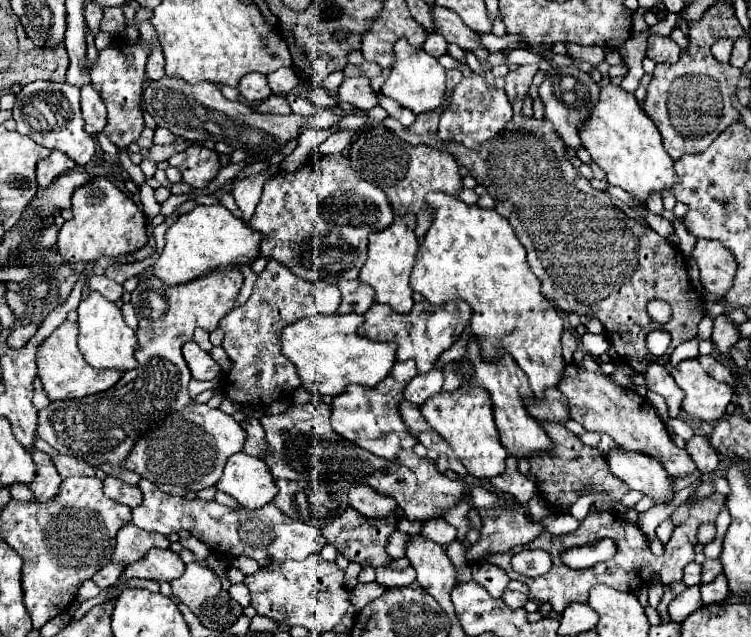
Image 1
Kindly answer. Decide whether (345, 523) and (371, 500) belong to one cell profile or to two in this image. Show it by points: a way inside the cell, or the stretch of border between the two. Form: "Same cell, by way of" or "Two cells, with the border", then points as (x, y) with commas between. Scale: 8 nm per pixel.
Two cells, with the border (348, 506), (356, 509), (363, 517), (374, 520), (389, 517), (391, 513), (397, 510)

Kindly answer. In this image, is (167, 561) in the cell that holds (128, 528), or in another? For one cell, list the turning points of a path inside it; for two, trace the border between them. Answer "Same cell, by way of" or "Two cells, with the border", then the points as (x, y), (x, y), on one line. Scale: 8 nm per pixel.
Two cells, with the border (126, 566), (139, 562), (147, 554), (147, 551), (150, 551), (151, 549), (170, 549)

